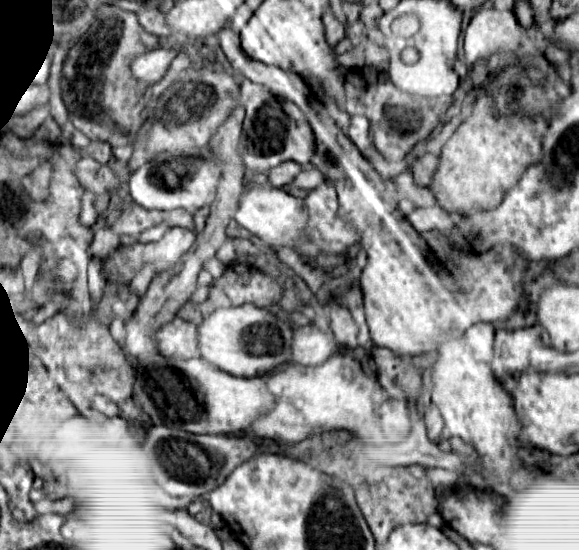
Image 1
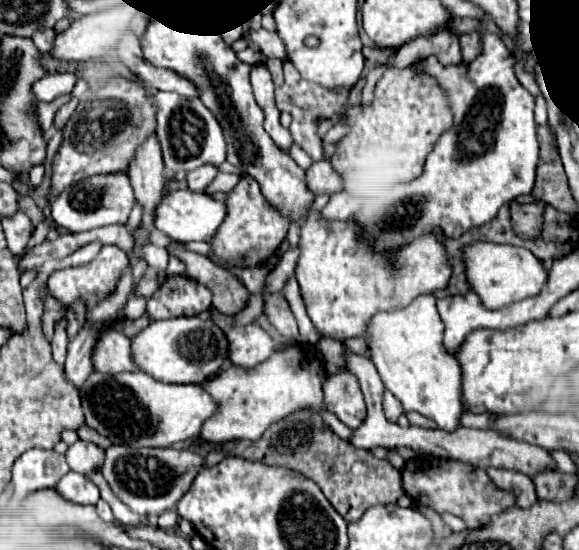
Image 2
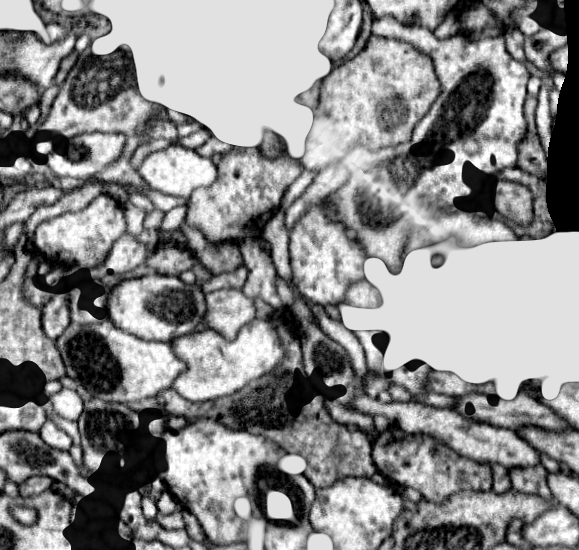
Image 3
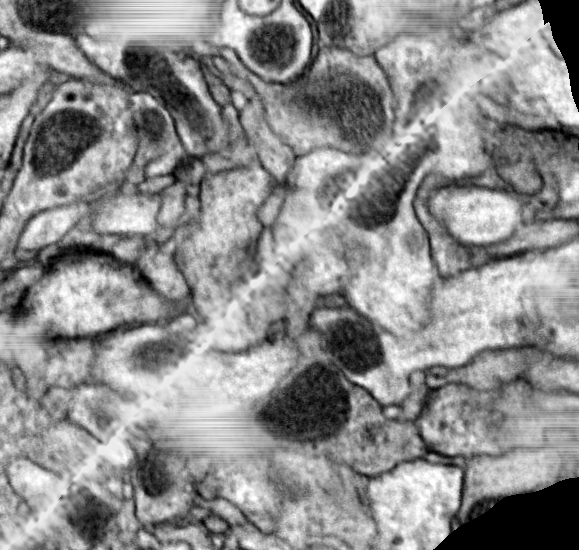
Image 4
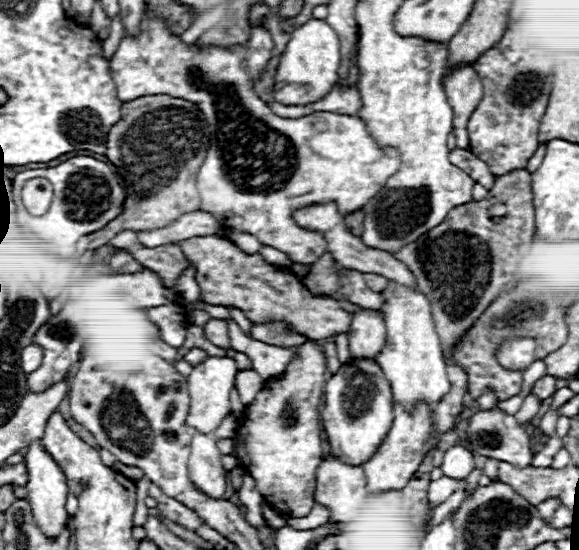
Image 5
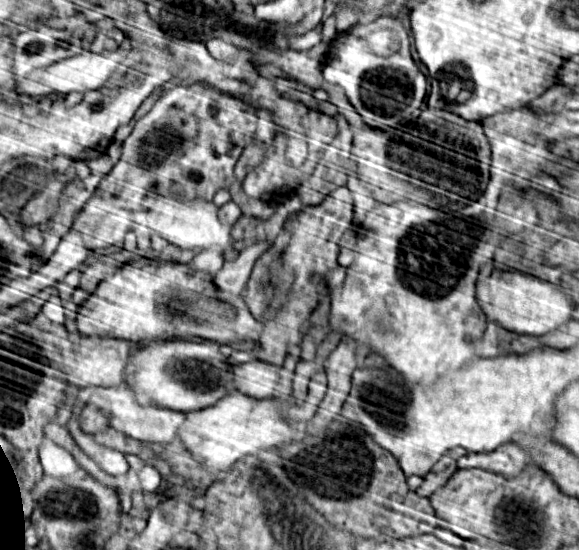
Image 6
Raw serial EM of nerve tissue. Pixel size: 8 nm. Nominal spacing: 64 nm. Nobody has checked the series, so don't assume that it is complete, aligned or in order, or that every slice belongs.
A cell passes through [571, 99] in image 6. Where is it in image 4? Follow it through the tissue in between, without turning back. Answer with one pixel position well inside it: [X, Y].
[479, 16]

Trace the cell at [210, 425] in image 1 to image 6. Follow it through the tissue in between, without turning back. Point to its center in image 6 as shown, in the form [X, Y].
[147, 424]

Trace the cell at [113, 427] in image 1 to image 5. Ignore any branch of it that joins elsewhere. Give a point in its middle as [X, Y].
[459, 462]

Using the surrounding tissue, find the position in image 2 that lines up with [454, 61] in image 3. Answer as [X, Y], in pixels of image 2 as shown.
[460, 90]

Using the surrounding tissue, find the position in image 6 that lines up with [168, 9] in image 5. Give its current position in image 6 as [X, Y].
[577, 161]

